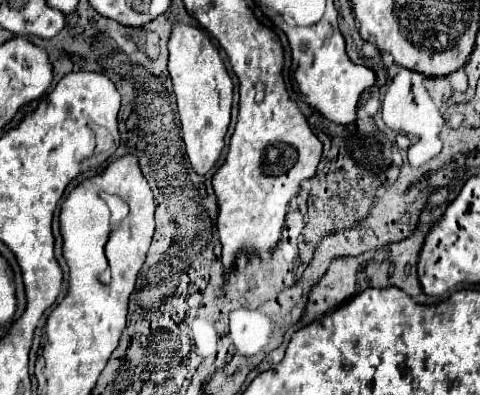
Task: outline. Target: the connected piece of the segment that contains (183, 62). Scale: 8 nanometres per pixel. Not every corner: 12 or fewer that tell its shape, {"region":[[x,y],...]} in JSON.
{"region":[[173,22],[173,80],[189,162],[221,156],[233,82],[211,36]]}

